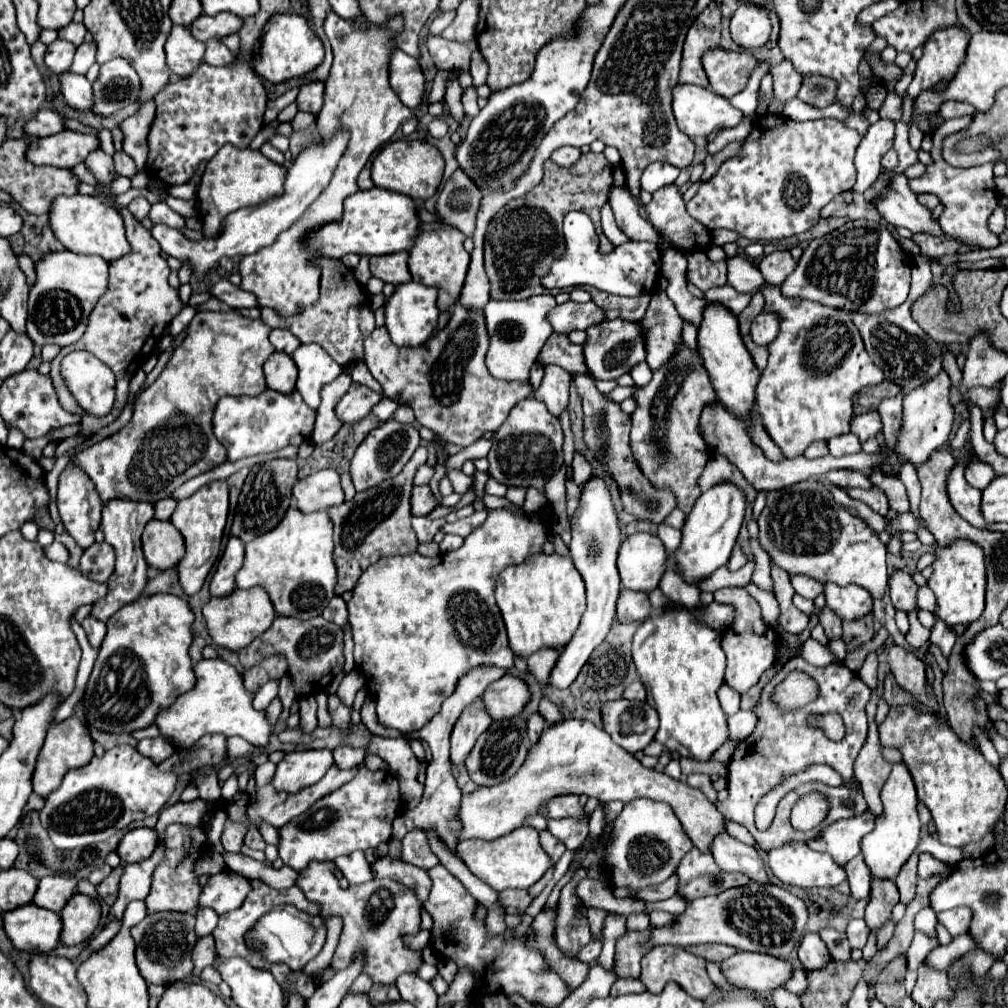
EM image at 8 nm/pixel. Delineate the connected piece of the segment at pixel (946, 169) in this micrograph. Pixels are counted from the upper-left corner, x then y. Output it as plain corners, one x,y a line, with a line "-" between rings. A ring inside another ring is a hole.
971,117
949,119
949,121
943,121
933,131
933,135
931,135
931,139
933,139
931,159
933,159
933,163
927,165
927,171
921,177
909,179
909,187
915,193
931,193
931,195
939,197
941,205
945,207
943,213
941,213
941,217
939,217
939,225
941,225
941,229
945,233
961,239
965,245
997,247
999,245
999,237
995,233
989,233
989,227
987,227
989,215
999,205
999,193
997,193
997,187
995,187
993,163
979,165
979,167
969,167
969,169
957,169
957,167
951,167
949,163
945,163
943,157
941,157
943,137
960,131
960,128
965,129
969,123
971,123

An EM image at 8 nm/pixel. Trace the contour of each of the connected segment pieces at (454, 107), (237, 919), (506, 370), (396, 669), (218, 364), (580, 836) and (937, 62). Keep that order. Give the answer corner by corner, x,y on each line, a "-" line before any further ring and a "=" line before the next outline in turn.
453,79
453,81
449,83
449,87
447,87
445,99
447,99
447,103
449,103
449,109
451,109
453,119
455,119
459,125
461,125
463,119
465,119
465,113
463,113
463,107
461,107
461,93
463,93
463,91
461,91
457,79
=
253,879
251,883
253,883
253,889
251,889
251,893
247,895
247,899
243,901
243,905
241,905
239,909
229,911
229,913
223,913
223,915
219,917
219,925
217,925
215,931
213,931
213,937
215,937
215,943
217,943
217,953
221,953
221,957
245,957
245,959
249,961
249,965
253,965
255,969
267,969
267,971
273,973
273,976
279,983
285,983
285,975
287,975
291,969
285,967
285,965
267,965
255,951
251,951
251,949
245,945
243,935
245,935
247,929
253,927
253,923
257,923
257,919
259,919
261,915
265,915
267,911
271,911
275,905
291,903
291,905
295,905
297,909
307,911
307,913
313,913
313,915
319,913
319,907
317,907
315,903
311,903
311,901
305,901
305,895
303,895
303,891
301,891
297,885
293,885
291,889
285,889
285,891
277,891
277,889
271,889
269,885
265,885
265,883
259,881
259,879
=
537,295
525,301
489,301
485,307
485,323
489,333
489,351
485,357
487,369
497,379
507,381
529,381
529,371
537,361
545,341
553,333
549,325
549,309
555,309
553,295
=
491,509
485,523
479,525
473,533
469,533
465,537
465,543
457,551
439,553
437,557
425,557
421,553
411,553
411,555
405,555
405,557
381,557
381,561
373,563
369,569
365,569
365,573
359,577
359,581
353,589
353,599
347,603
347,609
349,609
349,623
351,623
351,629
353,629
353,641
355,641
355,667
363,671
363,677
367,681
367,689
375,697
377,721
383,727
397,729
397,731
419,731
441,709
441,703
453,693
457,679
469,667
483,665
483,663
505,667
505,669
513,667
515,657
509,651
509,643
507,643
507,637
505,637
505,625
503,625
500,610
495,603
495,593
493,593
495,579
509,565
519,565
527,557
531,557
535,553
543,553
543,543
547,541
547,537
549,537
547,515
541,515
541,513
513,513
513,511
507,511
507,509
=
199,311
193,317
193,321
189,323
187,339
175,349
163,373
137,397
131,421
115,435
85,447
71,459
73,465
81,465
81,469
89,473
89,479
93,481
103,505
105,501
113,499
157,503
159,499
171,497
173,491
191,477
205,473
225,461
225,447
213,435
213,409
221,397
253,397
267,389
263,363
275,351
269,341
269,333
271,329
269,325
265,325
265,321
247,319
235,311
=
589,798
585,807
585,815
581,818
552,819
544,816
548,821
548,829
552,835
558,838
569,850
579,848
589,832
590,815
600,805
595,798
=
957,25
931,33
931,37
925,41
923,57
917,61
917,69
907,95
915,99
921,91
931,89
935,83
953,79
957,67
965,59
967,43
969,35

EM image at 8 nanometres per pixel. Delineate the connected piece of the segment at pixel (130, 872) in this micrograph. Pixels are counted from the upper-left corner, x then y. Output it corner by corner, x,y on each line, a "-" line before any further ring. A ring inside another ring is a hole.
157,847
153,855
137,865
123,865
123,875
121,875
121,891
117,901
111,905
107,923
109,921
123,921
125,907
135,901
135,899
145,899
151,887
151,873
157,867
157,863
163,857
163,849

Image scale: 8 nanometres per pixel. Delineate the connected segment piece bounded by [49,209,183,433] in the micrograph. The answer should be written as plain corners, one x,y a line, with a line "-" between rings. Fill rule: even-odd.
119,209
119,213
123,215
125,221
125,229
127,229
127,239
131,243
131,253
121,257
119,261
113,261
109,267
109,289
107,293
99,299
99,303
95,305
91,317
89,317
89,327
85,331
85,335
69,345
63,347
61,353
51,361
51,379
55,383
59,401
69,403
71,411
79,413
83,419
83,429
81,433
87,431
97,431
103,425
113,423
119,413
123,411
125,403
127,403
127,391
129,391
129,381
133,377
133,373
141,367
141,363
145,359
149,359
149,355
153,353
155,343
161,341
163,337
163,329
165,325
181,311
181,301
177,295
177,289
171,289
167,283
169,277
169,265
165,259
161,259
159,251
161,247
157,245
157,241
151,237
151,233
137,221
133,219
127,209
-
75,349
83,349
93,353
95,357
99,357
99,361
103,361
113,373
115,373
115,405
113,409
105,415
105,417
93,417
91,413
85,413
77,401
73,401
73,395
69,393
69,389
65,389
65,379
61,377
61,361
65,357
65,353
71,353

